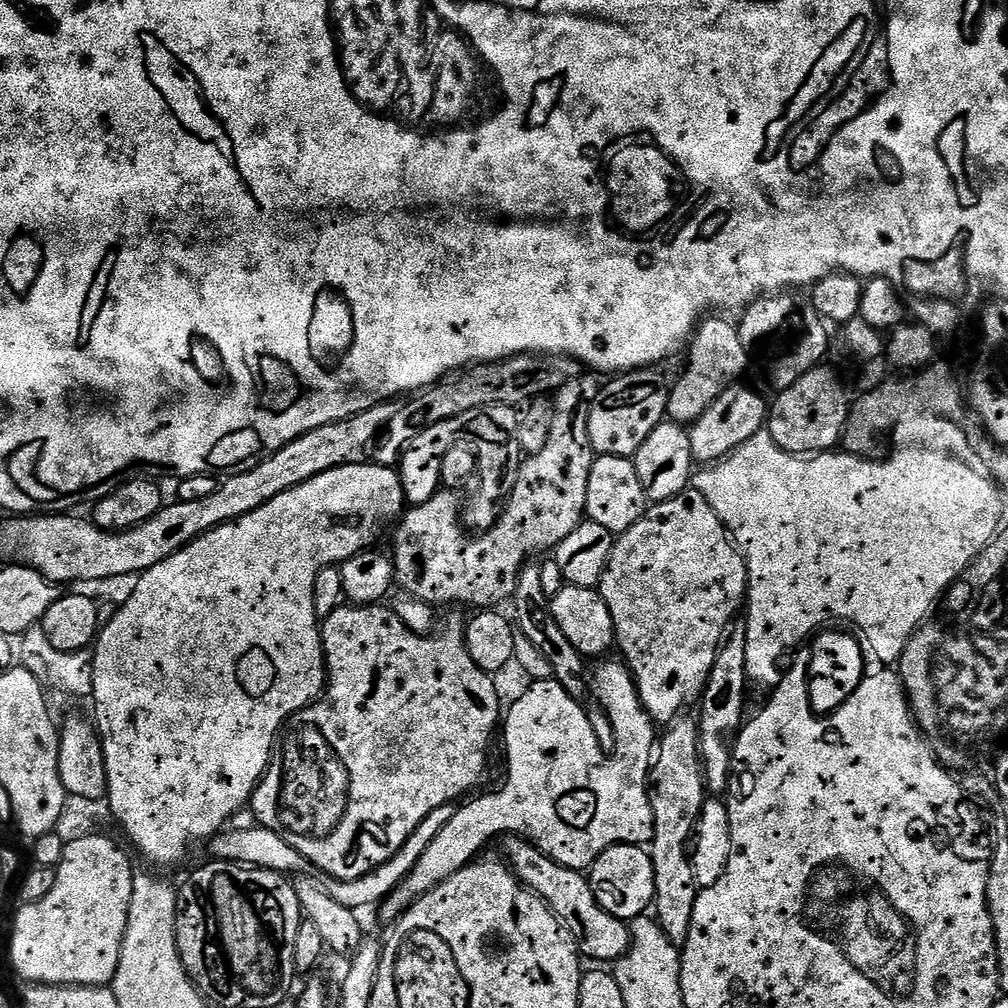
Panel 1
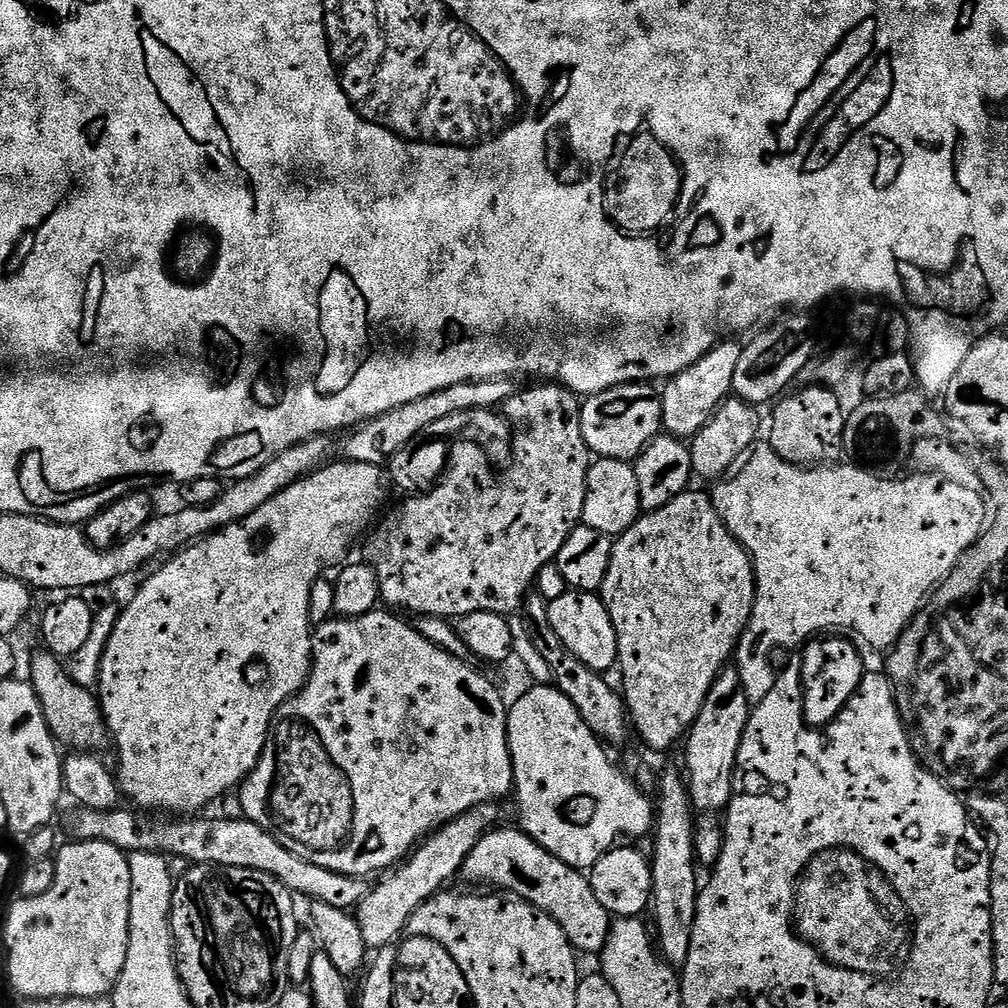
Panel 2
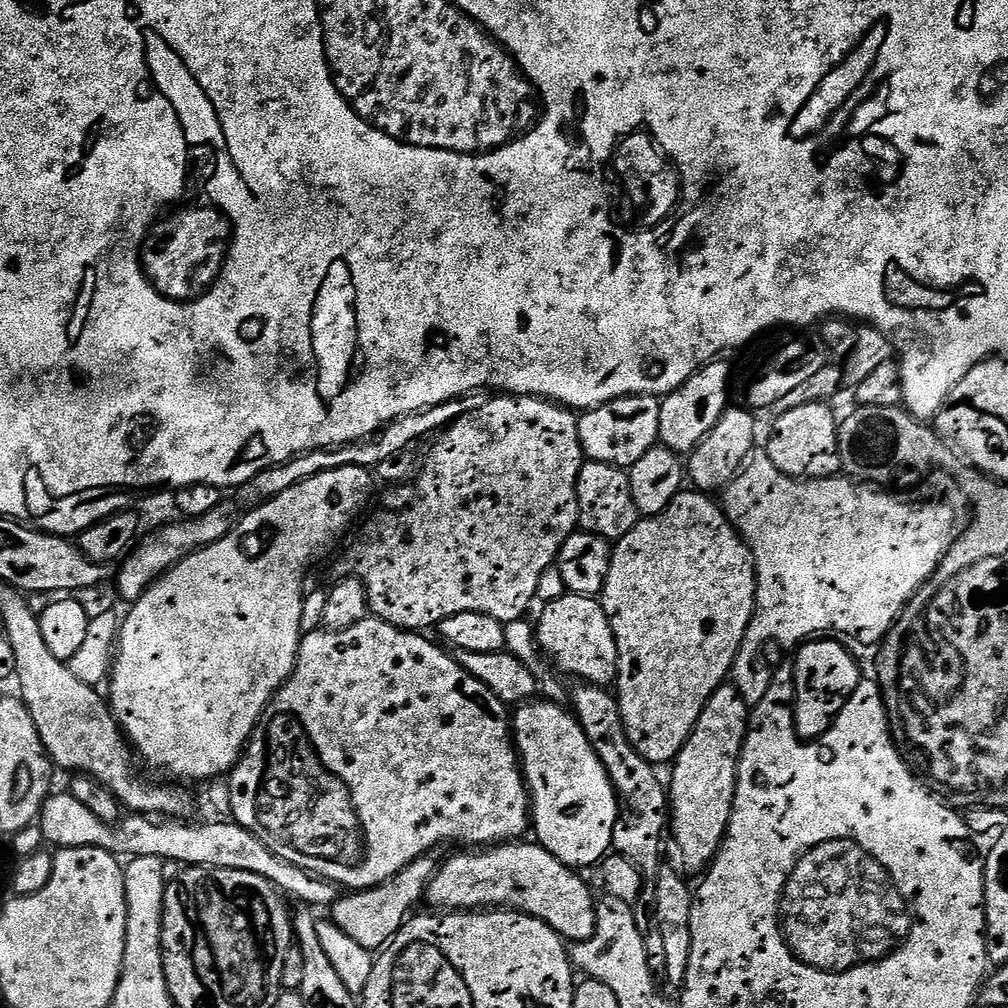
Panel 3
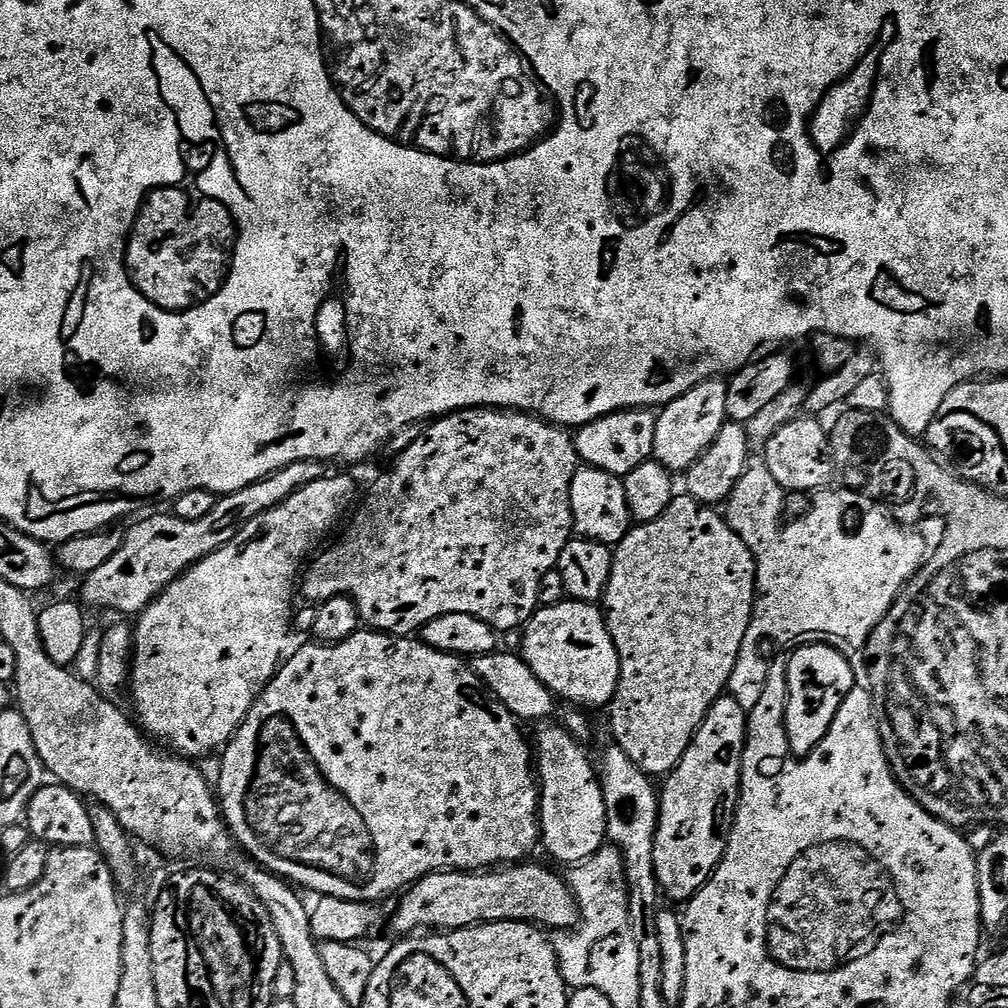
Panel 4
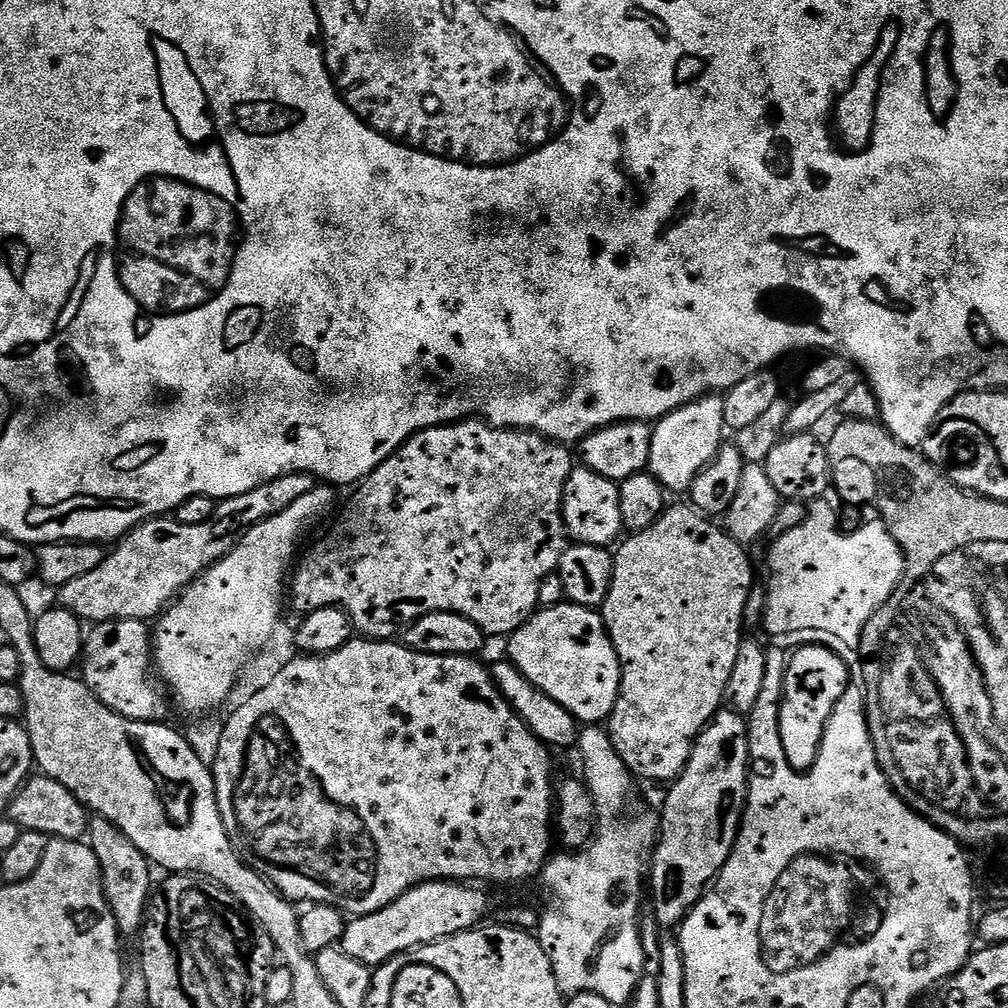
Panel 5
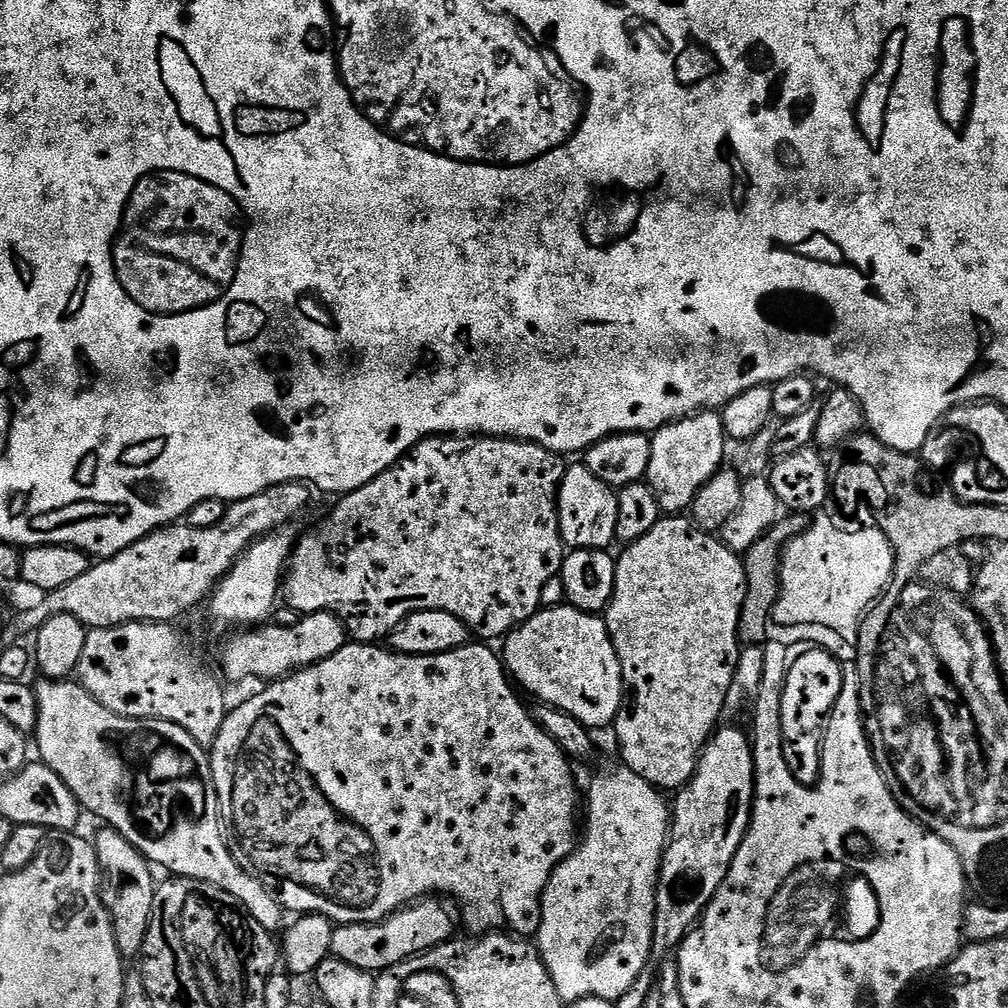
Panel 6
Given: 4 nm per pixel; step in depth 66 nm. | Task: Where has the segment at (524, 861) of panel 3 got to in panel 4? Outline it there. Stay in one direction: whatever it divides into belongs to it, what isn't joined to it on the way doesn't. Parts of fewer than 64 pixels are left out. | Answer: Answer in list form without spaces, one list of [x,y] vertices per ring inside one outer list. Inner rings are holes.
[[[521,862],[475,872],[431,872],[399,897],[400,905],[392,916],[392,928],[400,932],[396,934],[416,934],[421,930],[472,928],[476,924],[493,924],[499,920],[523,920],[551,930],[575,928],[581,921],[580,903],[571,885],[561,873],[559,876],[532,863]]]

